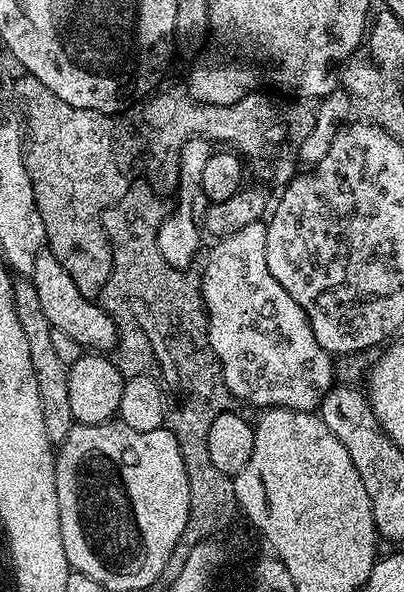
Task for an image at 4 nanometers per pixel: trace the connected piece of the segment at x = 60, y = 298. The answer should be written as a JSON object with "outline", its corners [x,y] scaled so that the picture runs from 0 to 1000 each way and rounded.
{"outline":[[[106,422],[97,434],[87,434],[87,454],[77,470],[87,481],[87,495],[97,495],[97,510],[106,514],[106,529],[116,529],[116,542],[131,556],[166,563],[176,576],[230,596],[270,596],[287,588],[295,571],[290,546],[270,535],[248,535],[240,530],[225,505],[196,495],[186,475],[176,475],[166,454],[146,448],[129,424]]]}

